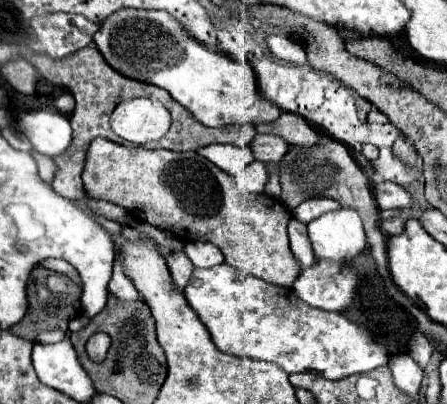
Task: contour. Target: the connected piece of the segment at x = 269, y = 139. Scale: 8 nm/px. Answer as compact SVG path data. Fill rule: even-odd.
M257 134L251 142L253 154L259 162L279 162L287 152L289 144L281 136L273 134Z

